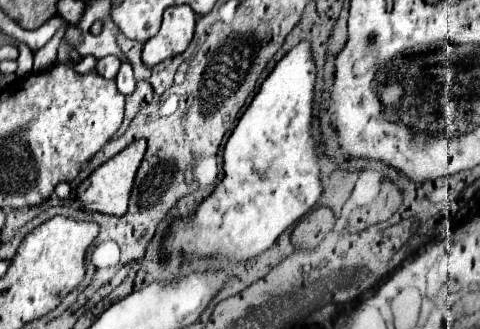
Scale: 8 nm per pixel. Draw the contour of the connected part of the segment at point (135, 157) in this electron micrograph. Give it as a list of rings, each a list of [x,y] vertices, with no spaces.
[[[136,140],[128,148],[124,148],[118,156],[108,160],[108,164],[102,164],[96,168],[80,186],[78,186],[78,200],[84,204],[84,210],[90,212],[102,212],[112,216],[124,216],[128,212],[128,200],[132,192],[132,184],[136,178],[136,172],[140,168],[140,162],[146,152],[146,140]]]

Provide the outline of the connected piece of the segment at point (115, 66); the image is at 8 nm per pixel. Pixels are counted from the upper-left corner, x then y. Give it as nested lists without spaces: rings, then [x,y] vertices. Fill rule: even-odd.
[[[106,56],[98,60],[98,74],[104,78],[116,78],[116,72],[120,70],[120,58],[118,56]]]

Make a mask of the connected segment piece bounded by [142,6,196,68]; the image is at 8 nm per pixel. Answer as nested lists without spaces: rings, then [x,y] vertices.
[[[172,6],[164,12],[160,32],[144,44],[142,62],[156,66],[166,58],[182,54],[192,42],[196,26],[196,14],[190,6]]]

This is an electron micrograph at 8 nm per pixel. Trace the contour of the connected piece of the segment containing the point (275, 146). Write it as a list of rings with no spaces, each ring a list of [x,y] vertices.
[[[302,40],[294,46],[262,82],[258,94],[238,120],[232,136],[224,148],[224,180],[216,190],[198,206],[198,210],[188,220],[176,220],[170,226],[168,238],[164,242],[164,252],[170,258],[170,268],[176,268],[182,258],[192,256],[228,256],[236,262],[248,260],[266,248],[270,248],[276,238],[294,222],[298,222],[308,210],[320,200],[324,186],[320,178],[320,158],[318,144],[312,134],[314,116],[314,86],[316,86],[316,60],[312,56],[312,42]]]

